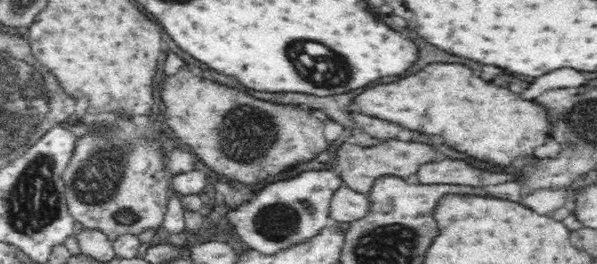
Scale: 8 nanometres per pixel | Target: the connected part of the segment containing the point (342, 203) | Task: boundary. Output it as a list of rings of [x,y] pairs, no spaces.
[[[348,186],[338,188],[330,202],[330,218],[334,222],[356,222],[366,218],[372,210],[372,200]]]

